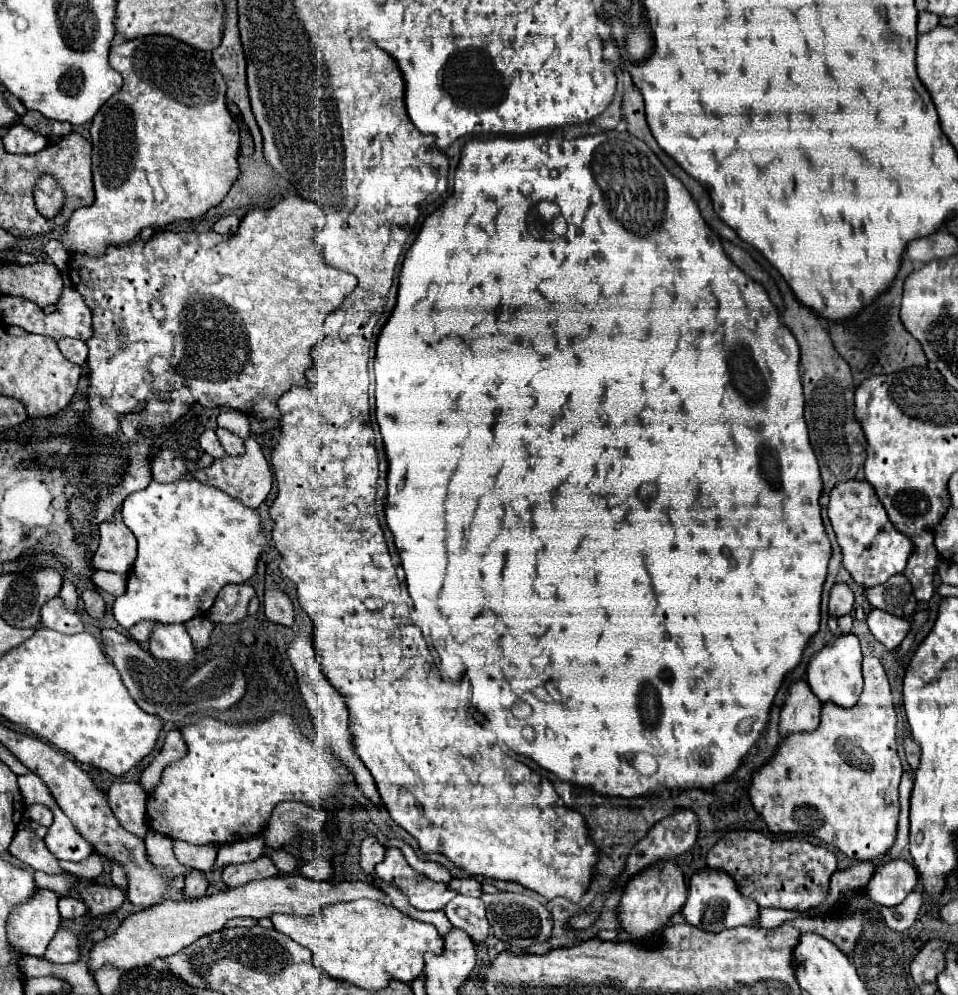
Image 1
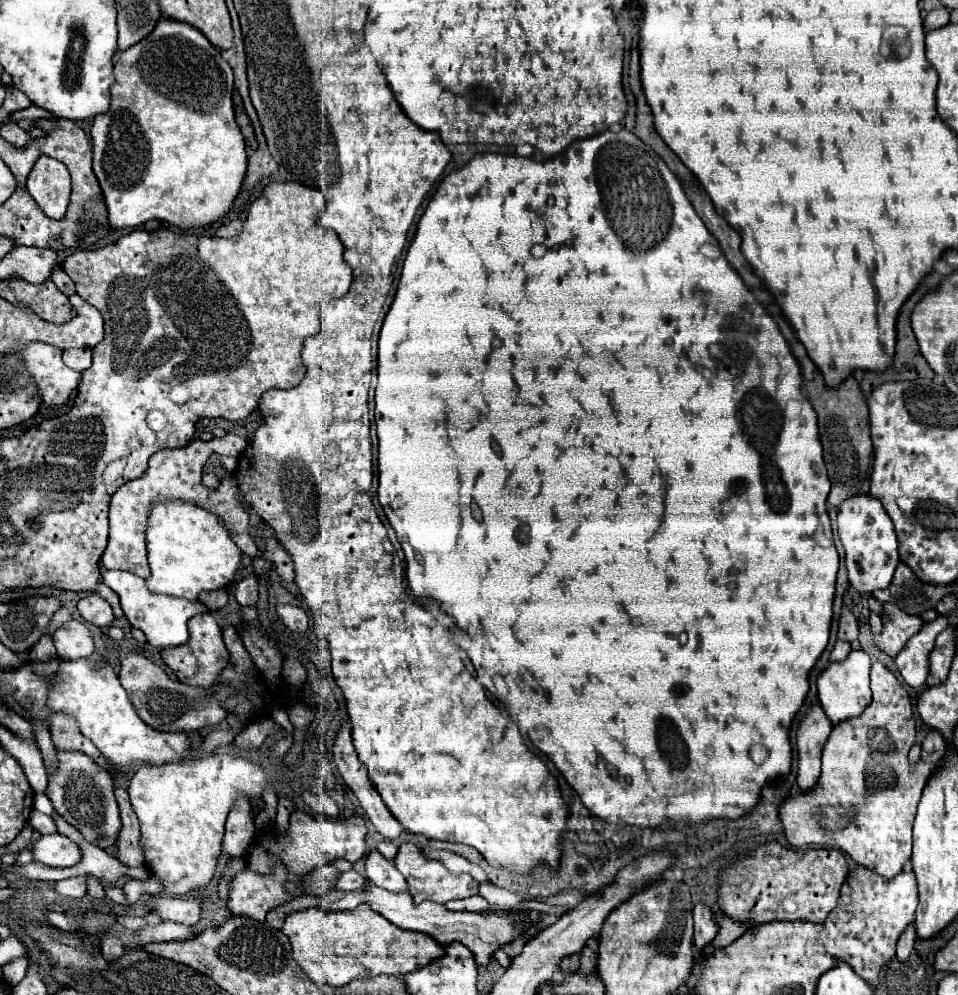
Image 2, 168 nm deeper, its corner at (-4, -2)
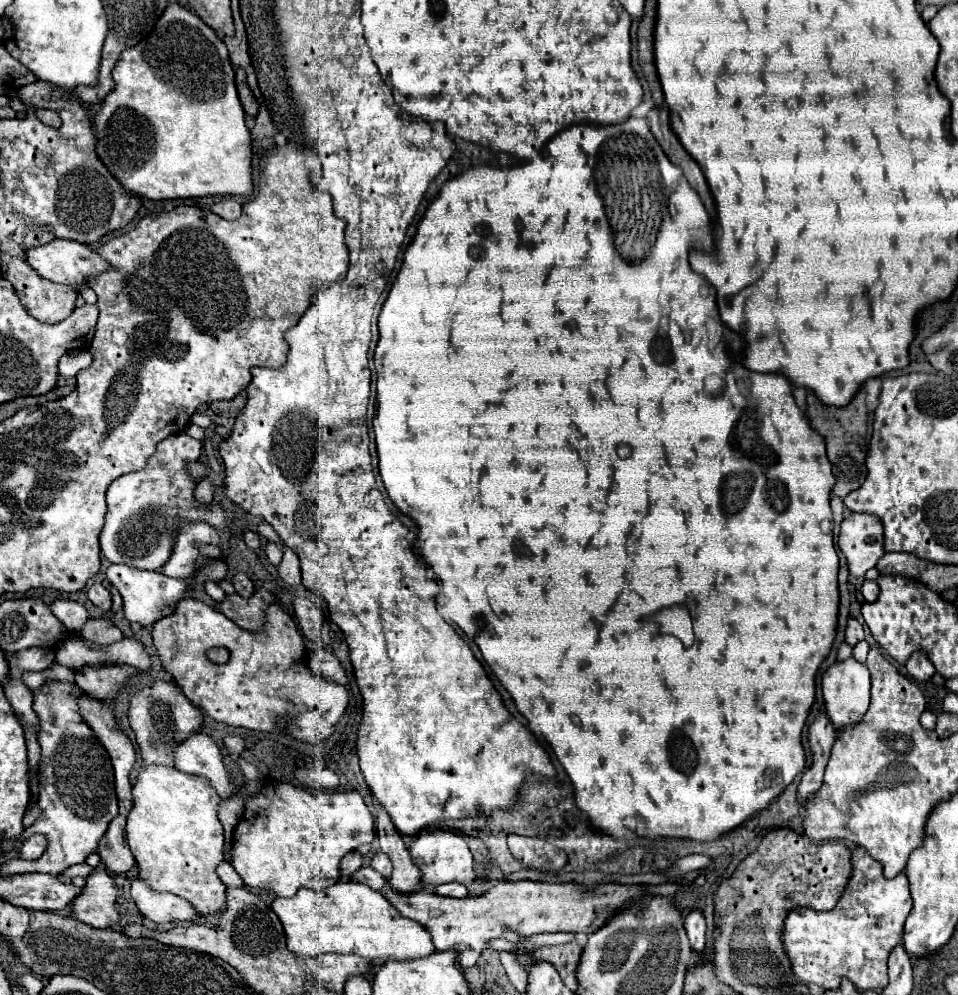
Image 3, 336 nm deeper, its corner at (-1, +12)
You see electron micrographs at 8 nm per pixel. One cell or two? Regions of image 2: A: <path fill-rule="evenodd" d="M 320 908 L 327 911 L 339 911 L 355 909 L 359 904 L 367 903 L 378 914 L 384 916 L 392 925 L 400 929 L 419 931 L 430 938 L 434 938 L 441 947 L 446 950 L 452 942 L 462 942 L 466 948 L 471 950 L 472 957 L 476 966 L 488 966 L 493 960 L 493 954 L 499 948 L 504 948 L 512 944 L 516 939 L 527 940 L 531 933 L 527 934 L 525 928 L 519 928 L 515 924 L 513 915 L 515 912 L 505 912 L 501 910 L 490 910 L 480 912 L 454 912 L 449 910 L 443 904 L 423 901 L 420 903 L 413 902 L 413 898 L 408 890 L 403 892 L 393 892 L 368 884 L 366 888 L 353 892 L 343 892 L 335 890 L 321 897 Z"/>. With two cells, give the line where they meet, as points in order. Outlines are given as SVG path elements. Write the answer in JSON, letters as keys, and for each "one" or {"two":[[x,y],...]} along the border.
{"A":"one"}

